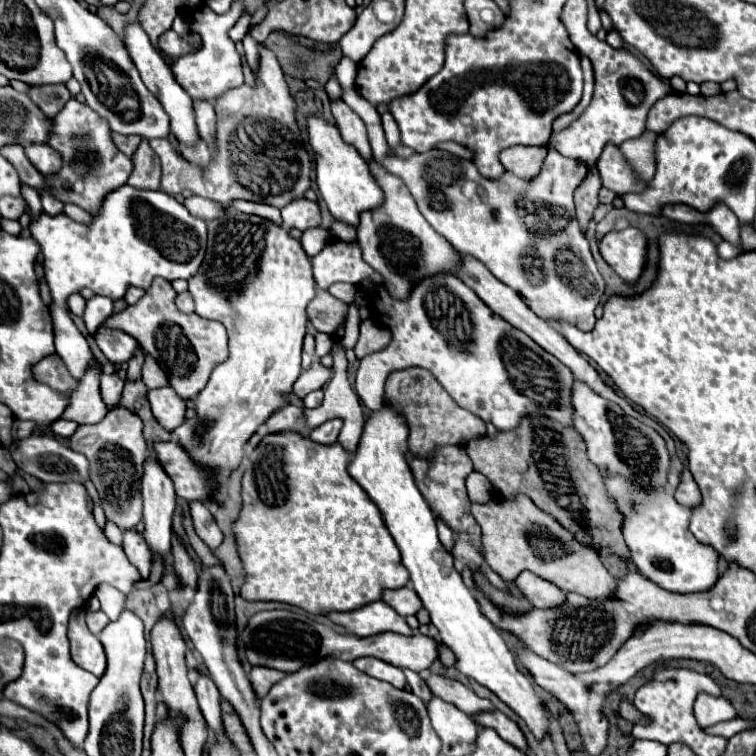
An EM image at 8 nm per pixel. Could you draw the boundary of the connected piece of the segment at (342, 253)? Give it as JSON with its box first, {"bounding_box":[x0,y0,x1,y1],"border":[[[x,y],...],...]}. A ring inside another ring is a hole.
{"bounding_box":[311,239,573,431],"border":[[[331,239],[319,255],[311,259],[313,265],[313,277],[317,287],[327,289],[329,285],[343,281],[351,283],[357,289],[365,281],[373,281],[377,285],[377,291],[371,291],[369,303],[371,303],[371,319],[391,331],[391,343],[367,357],[361,359],[359,375],[355,383],[355,391],[359,393],[363,405],[371,411],[381,409],[383,405],[383,387],[385,379],[395,369],[407,369],[407,367],[423,367],[433,373],[433,377],[445,387],[445,391],[457,401],[459,407],[471,411],[473,415],[481,417],[483,421],[491,421],[499,431],[515,431],[519,425],[519,419],[531,411],[539,411],[563,425],[573,423],[573,407],[571,407],[571,385],[573,385],[573,373],[569,367],[565,367],[557,357],[547,353],[543,347],[539,347],[535,341],[531,341],[523,331],[509,325],[505,319],[495,315],[477,295],[473,289],[469,289],[461,279],[457,279],[451,273],[437,273],[433,277],[425,277],[411,289],[407,299],[393,299],[389,291],[383,285],[383,277],[369,267],[363,257],[357,241],[341,241]]]}

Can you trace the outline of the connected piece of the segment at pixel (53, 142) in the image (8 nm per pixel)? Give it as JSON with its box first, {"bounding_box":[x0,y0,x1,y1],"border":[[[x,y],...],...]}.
{"bounding_box":[45,97,133,215],"border":[[[71,97],[57,117],[53,117],[47,145],[61,155],[63,165],[55,175],[45,177],[45,189],[61,203],[73,203],[89,215],[95,215],[103,205],[103,195],[109,195],[115,187],[123,187],[133,171],[131,159],[115,147],[107,123],[75,97]]]}

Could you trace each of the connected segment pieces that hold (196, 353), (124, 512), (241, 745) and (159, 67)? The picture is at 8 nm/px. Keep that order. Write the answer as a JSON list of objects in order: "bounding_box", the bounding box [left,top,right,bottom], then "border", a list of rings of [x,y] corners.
[{"bounding_box":[107,279,227,399],"border":[[[155,279],[137,305],[111,315],[107,327],[121,329],[131,337],[137,337],[147,355],[157,359],[169,377],[169,385],[181,395],[181,399],[193,399],[207,385],[215,365],[227,359],[227,335],[225,327],[217,321],[203,319],[195,313],[185,315],[175,307],[177,293],[165,279]]]},{"bounding_box":[69,407,149,529],"border":[[[117,407],[97,425],[79,425],[69,439],[69,447],[87,457],[91,481],[99,493],[107,521],[113,521],[121,529],[133,529],[141,521],[141,477],[149,451],[143,439],[143,421],[135,413]]]},{"bounding_box":[221,703,253,753],"border":[[[223,703],[221,709],[223,709],[223,727],[225,727],[225,733],[231,739],[231,743],[235,743],[235,747],[241,753],[253,753],[251,741],[247,739],[247,731],[245,731],[239,715],[235,715],[235,709],[229,703]]]},{"bounding_box":[123,23,199,145],"border":[[[129,23],[125,25],[125,37],[123,37],[123,43],[125,43],[125,49],[131,57],[131,61],[135,63],[143,83],[147,85],[147,89],[163,103],[163,109],[167,111],[167,115],[171,117],[171,131],[173,135],[187,143],[187,145],[195,145],[199,133],[197,133],[197,125],[195,125],[195,115],[193,115],[193,101],[191,97],[181,89],[181,85],[175,81],[169,65],[165,63],[165,59],[159,55],[159,51],[153,47],[153,43],[149,41],[149,35],[141,29],[139,23]]]}]

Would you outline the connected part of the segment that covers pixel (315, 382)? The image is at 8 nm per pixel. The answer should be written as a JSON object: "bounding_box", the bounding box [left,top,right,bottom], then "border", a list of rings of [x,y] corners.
{"bounding_box":[293,361,333,399],"border":[[[315,361],[307,371],[303,371],[299,375],[297,383],[293,385],[293,393],[299,399],[303,399],[303,395],[307,395],[307,393],[311,393],[315,389],[321,389],[327,383],[327,379],[331,379],[331,373],[333,373],[331,369],[323,367],[319,361]]]}

